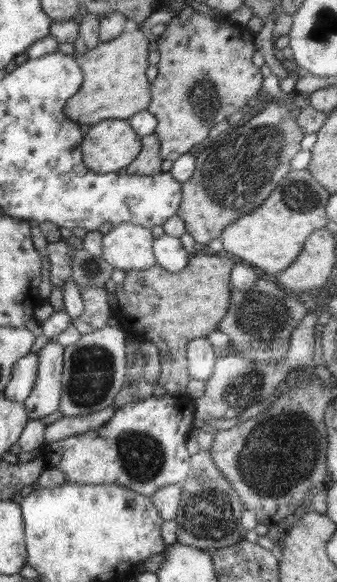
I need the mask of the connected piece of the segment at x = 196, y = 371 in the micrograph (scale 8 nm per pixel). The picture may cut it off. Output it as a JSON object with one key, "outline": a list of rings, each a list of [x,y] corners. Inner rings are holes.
{"outline":[[[199,337],[187,343],[186,368],[191,379],[207,380],[214,369],[217,355],[206,337]]]}

